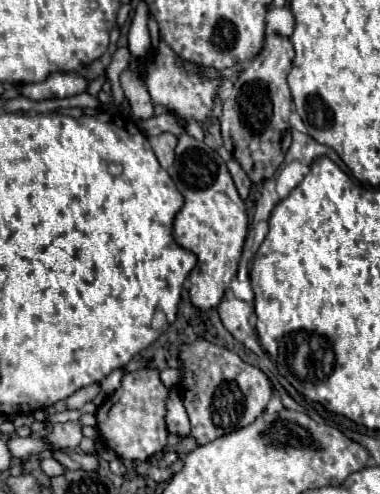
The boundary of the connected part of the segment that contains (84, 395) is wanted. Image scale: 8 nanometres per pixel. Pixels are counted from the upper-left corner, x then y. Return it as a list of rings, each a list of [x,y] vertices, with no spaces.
[[[91,384],[91,386],[85,386],[85,388],[77,390],[75,394],[71,394],[71,396],[65,400],[65,404],[67,404],[67,408],[71,408],[71,410],[81,410],[83,404],[89,402],[89,400],[93,400],[97,394],[99,394],[99,384]]]

